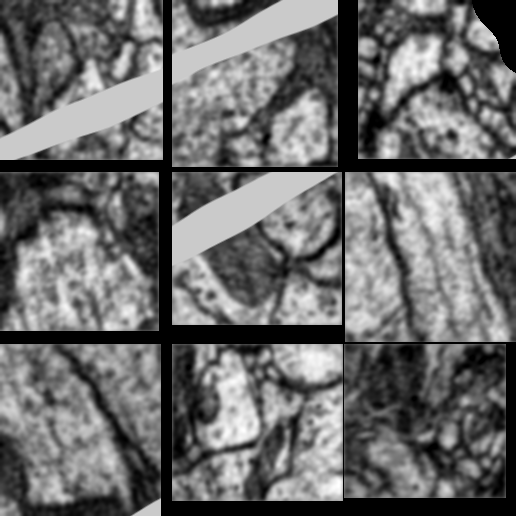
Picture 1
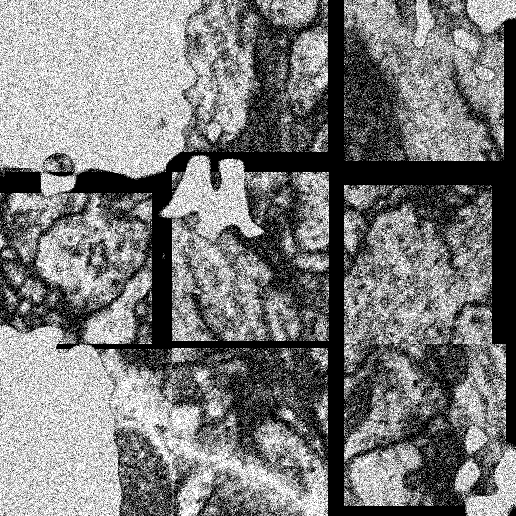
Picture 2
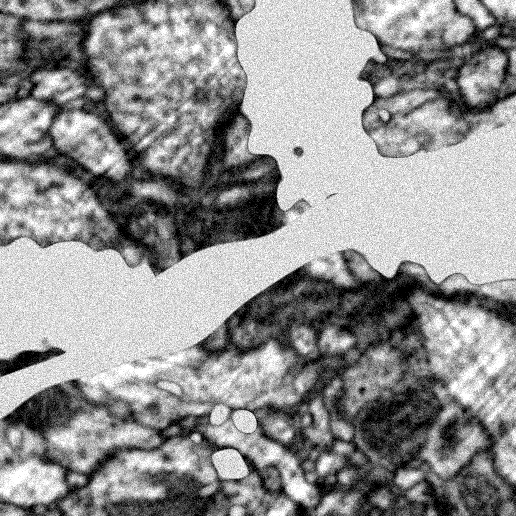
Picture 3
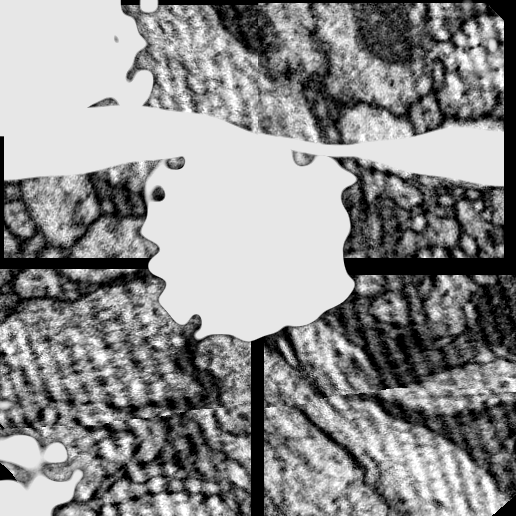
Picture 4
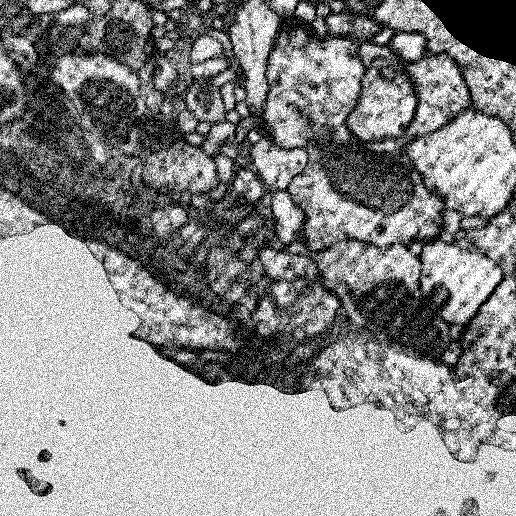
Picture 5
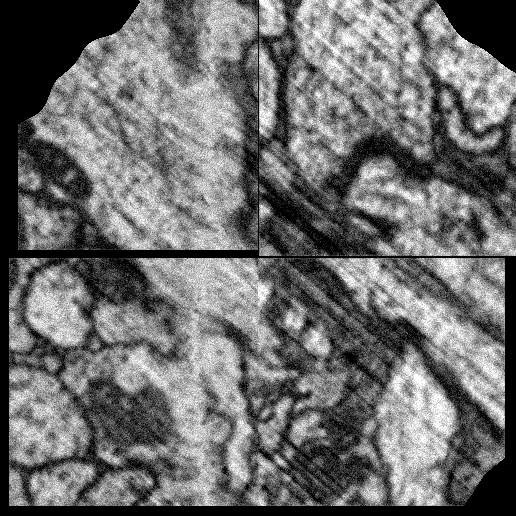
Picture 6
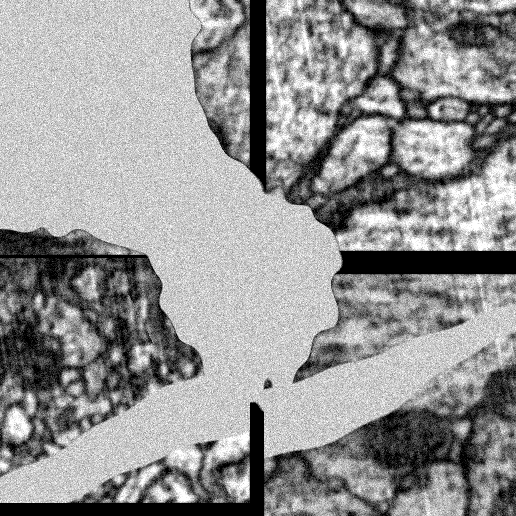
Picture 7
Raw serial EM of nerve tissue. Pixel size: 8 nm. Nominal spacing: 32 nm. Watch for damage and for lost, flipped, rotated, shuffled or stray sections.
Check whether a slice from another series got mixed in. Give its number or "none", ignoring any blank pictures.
none

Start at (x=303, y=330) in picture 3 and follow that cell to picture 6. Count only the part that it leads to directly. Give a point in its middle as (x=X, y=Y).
(x=295, y=318)

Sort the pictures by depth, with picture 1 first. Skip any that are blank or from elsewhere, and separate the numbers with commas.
1, 5, 2, 7, 4, 6, 3

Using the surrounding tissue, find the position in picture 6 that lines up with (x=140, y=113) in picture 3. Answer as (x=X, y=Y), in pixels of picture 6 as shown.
(x=306, y=91)

